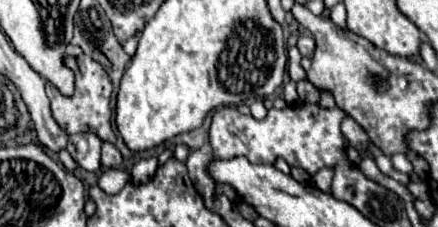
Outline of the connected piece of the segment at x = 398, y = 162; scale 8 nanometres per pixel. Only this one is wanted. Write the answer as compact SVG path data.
M394 155L392 157L392 163L394 163L394 167L398 169L398 171L402 171L402 173L406 173L406 175L412 175L414 173L414 169L412 169L412 163L408 161L408 157L406 155Z

